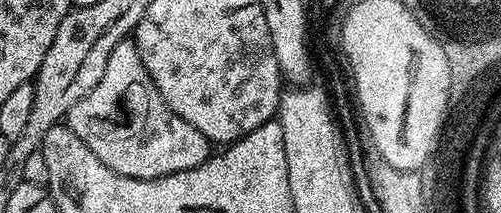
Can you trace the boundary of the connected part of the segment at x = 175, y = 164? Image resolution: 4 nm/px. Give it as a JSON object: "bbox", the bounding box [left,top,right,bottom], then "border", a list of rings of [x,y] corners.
{"bbox":[67,41,211,179],"border":[[[120,41],[107,59],[103,79],[67,114],[67,124],[111,171],[131,179],[159,179],[191,167],[199,167],[211,155],[211,143],[203,131],[195,131],[187,119],[179,119],[159,95],[159,87],[147,75],[139,59],[137,42]]]}

